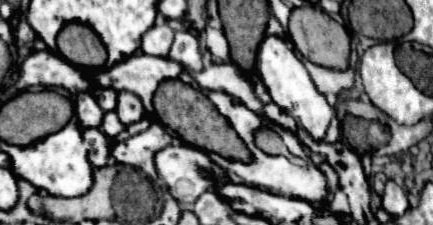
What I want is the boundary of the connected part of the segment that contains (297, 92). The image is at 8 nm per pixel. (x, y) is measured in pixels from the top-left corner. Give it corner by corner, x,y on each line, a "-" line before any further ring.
265,36
257,52
257,70
273,98
273,102
283,108
289,116
293,116
301,128
305,128
315,140
323,140
327,126
333,118
333,108
327,104
325,96
319,96
307,68
295,56
291,46
279,36

